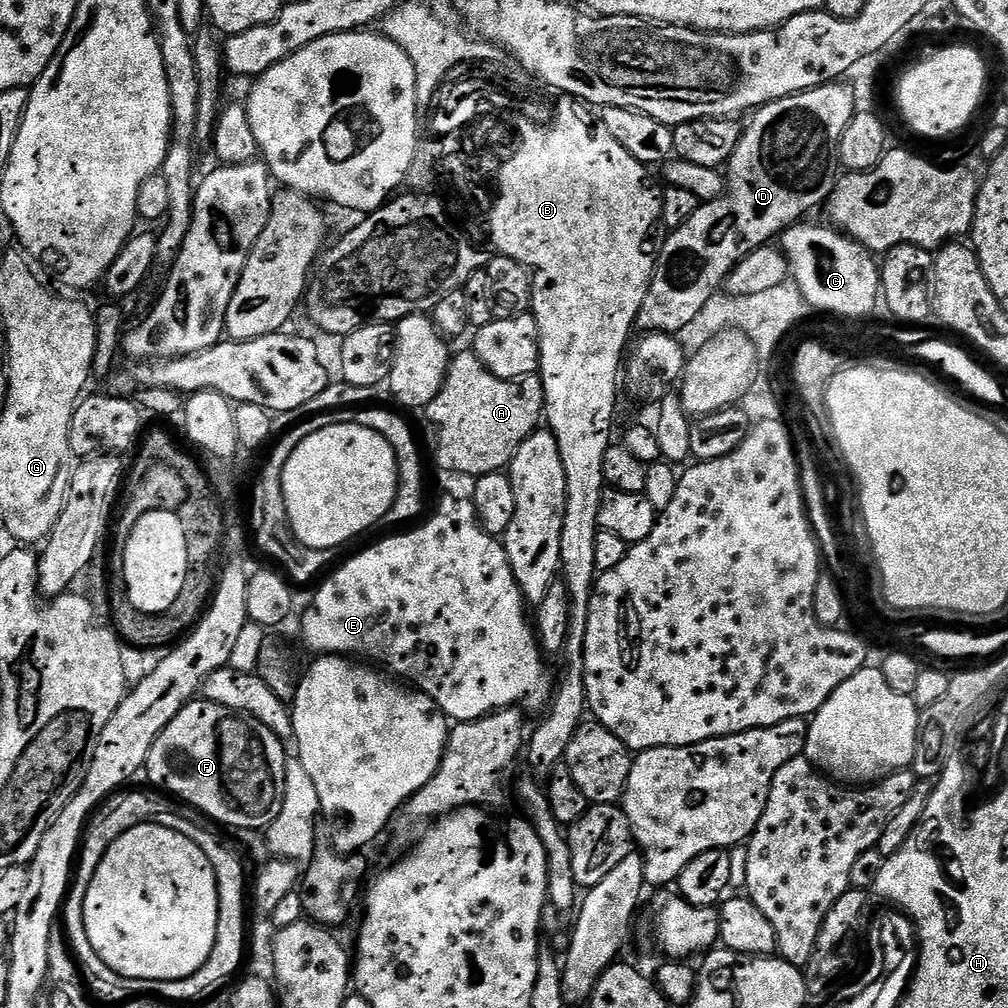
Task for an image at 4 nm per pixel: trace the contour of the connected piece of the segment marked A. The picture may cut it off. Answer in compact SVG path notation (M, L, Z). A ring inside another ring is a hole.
M465 350L451 357L448 362L448 377L444 380L444 385L440 393L434 397L428 404L426 415L430 423L436 427L436 464L444 472L457 472L460 476L469 476L475 478L485 476L491 472L499 472L507 469L511 465L514 454L518 450L518 446L522 446L522 442L526 442L526 438L531 432L537 431L541 427L542 417L544 416L544 384L540 380L539 375L528 376L525 380L503 380L494 374L490 374L490 370L486 370L486 366L482 366L482 362L471 350Z

